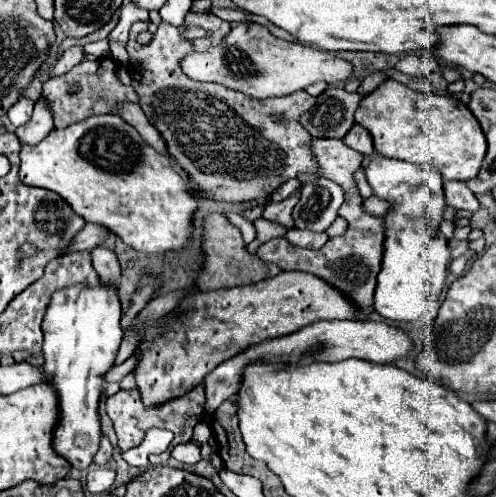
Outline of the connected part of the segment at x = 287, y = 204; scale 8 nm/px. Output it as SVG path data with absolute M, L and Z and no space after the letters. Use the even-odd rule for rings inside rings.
M299 187L297 193L293 193L291 197L283 199L283 201L279 201L279 203L269 203L269 205L265 207L265 211L263 211L263 217L269 219L269 221L277 221L277 223L285 225L287 229L291 229L291 227L293 227L291 211L293 211L293 207L297 205L299 197L301 197L301 187Z

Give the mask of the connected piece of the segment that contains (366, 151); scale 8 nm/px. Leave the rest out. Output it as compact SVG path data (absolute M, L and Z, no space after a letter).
M357 123L349 129L349 133L343 137L343 141L347 141L349 147L353 147L355 151L359 151L363 155L371 155L375 151L371 135L361 125L357 125Z

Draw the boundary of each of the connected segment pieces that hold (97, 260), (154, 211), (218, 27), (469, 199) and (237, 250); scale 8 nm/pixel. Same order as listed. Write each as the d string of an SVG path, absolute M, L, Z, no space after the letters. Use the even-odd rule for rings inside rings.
M95 247L91 251L91 257L93 257L93 267L101 277L101 283L107 285L107 287L117 289L119 287L121 269L119 269L119 261L117 261L115 253L105 249L105 247Z
M97 115L67 129L53 129L39 145L23 145L19 157L19 177L25 185L59 193L85 221L111 229L111 233L141 253L177 251L185 247L191 235L191 217L197 201L189 195L187 183L165 155L147 145L143 137L117 115Z
M187 13L185 23L181 27L173 27L169 23L161 23L159 29L153 33L153 39L147 45L137 41L137 35L145 31L145 23L135 23L129 33L127 53L131 63L131 77L133 87L139 93L139 105L151 125L159 129L167 143L167 153L177 161L177 165L191 177L191 185L199 191L207 191L209 197L215 201L239 203L239 201L259 201L267 193L273 193L283 181L297 177L301 171L315 169L313 153L309 149L311 135L307 129L301 127L299 117L315 103L307 91L295 91L285 97L269 97L269 99L251 99L243 97L239 91L231 91L219 83L201 83L189 79L181 69L179 61L191 53L201 53L203 49L211 49L223 41L223 37L231 31L231 25L219 19L213 13ZM201 27L213 31L207 39L185 39L185 29Z
M447 181L443 189L445 189L447 205L451 205L451 207L455 207L455 209L467 209L467 211L471 211L471 213L475 213L475 211L479 209L477 197L471 193L471 189L467 189L465 183Z
M211 213L203 221L203 257L205 263L197 275L195 285L201 291L215 291L221 287L235 287L255 283L279 273L279 269L271 263L263 263L255 255L249 255L245 249L245 241L241 239L239 229L235 229L221 213Z

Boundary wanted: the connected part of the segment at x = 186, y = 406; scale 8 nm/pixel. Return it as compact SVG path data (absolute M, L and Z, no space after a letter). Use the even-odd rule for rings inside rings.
M197 385L195 389L191 389L189 393L185 393L183 397L175 397L171 401L165 401L161 405L155 405L155 407L145 407L143 399L139 397L139 391L137 389L131 389L131 391L119 391L115 395L111 395L107 399L107 415L111 417L113 421L113 427L117 431L117 437L119 437L119 447L121 451L127 451L131 447L137 447L143 443L145 439L145 433L151 429L151 427L159 427L159 429L169 429L175 433L171 445L167 451L163 451L161 455L149 455L149 461L153 465L161 465L161 463L167 463L169 461L169 455L171 455L171 449L179 443L187 443L191 441L191 435L193 435L193 427L195 423L199 423L205 415L205 397L203 397L203 385Z

